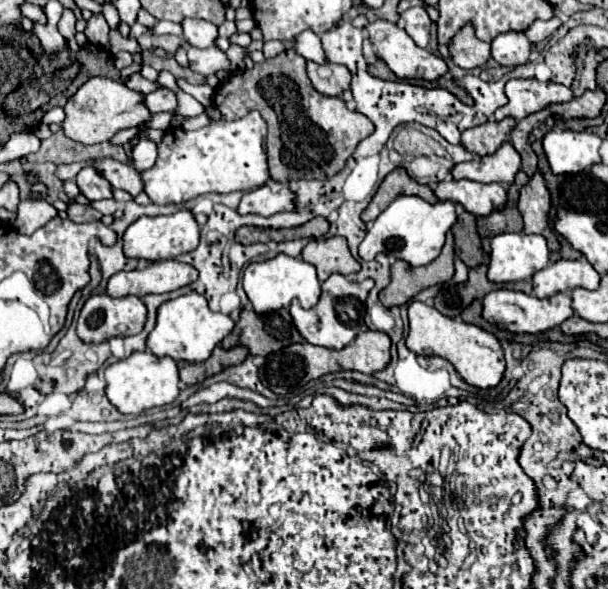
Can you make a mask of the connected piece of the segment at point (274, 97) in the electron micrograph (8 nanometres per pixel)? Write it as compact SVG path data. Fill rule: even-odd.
M291 42L281 54L255 64L243 74L231 74L215 90L215 106L225 120L239 120L253 108L257 108L267 124L267 158L269 174L275 182L291 180L327 180L343 170L345 162L355 152L357 144L373 134L373 122L347 108L341 98L329 98L319 94L307 76L305 58L295 52L295 42ZM261 96L267 108L261 108Z

